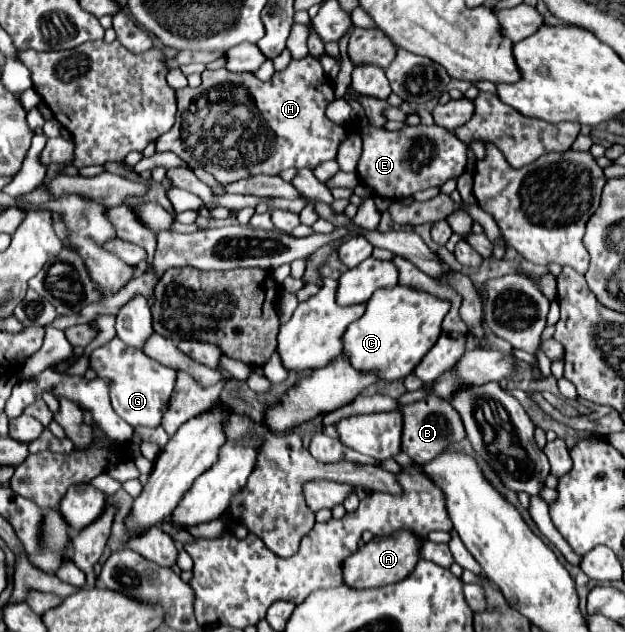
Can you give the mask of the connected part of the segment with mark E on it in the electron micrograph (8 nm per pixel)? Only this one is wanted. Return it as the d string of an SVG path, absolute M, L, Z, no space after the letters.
M437 125L405 127L399 131L387 131L379 127L363 127L363 155L357 165L361 183L371 185L375 195L389 197L393 201L423 191L433 185L443 185L451 177L459 177L467 163L467 145L457 141L455 133Z

